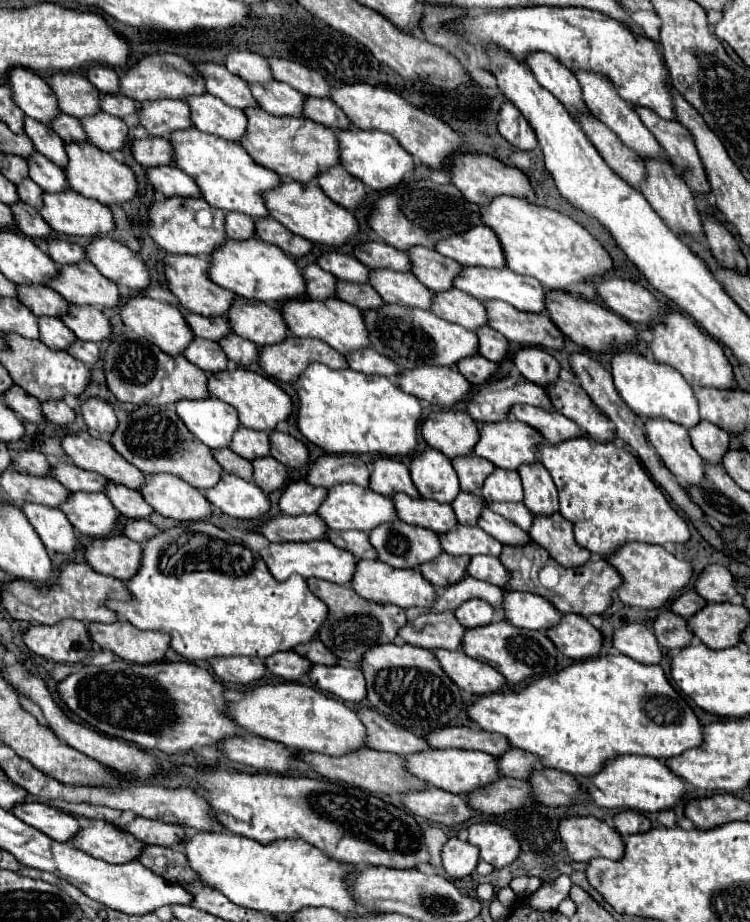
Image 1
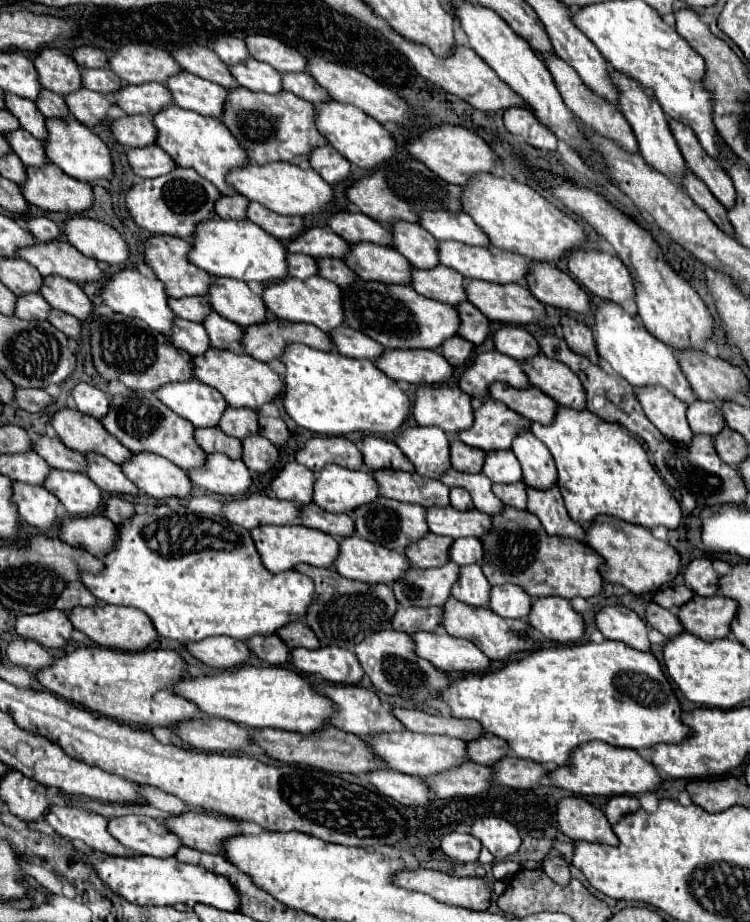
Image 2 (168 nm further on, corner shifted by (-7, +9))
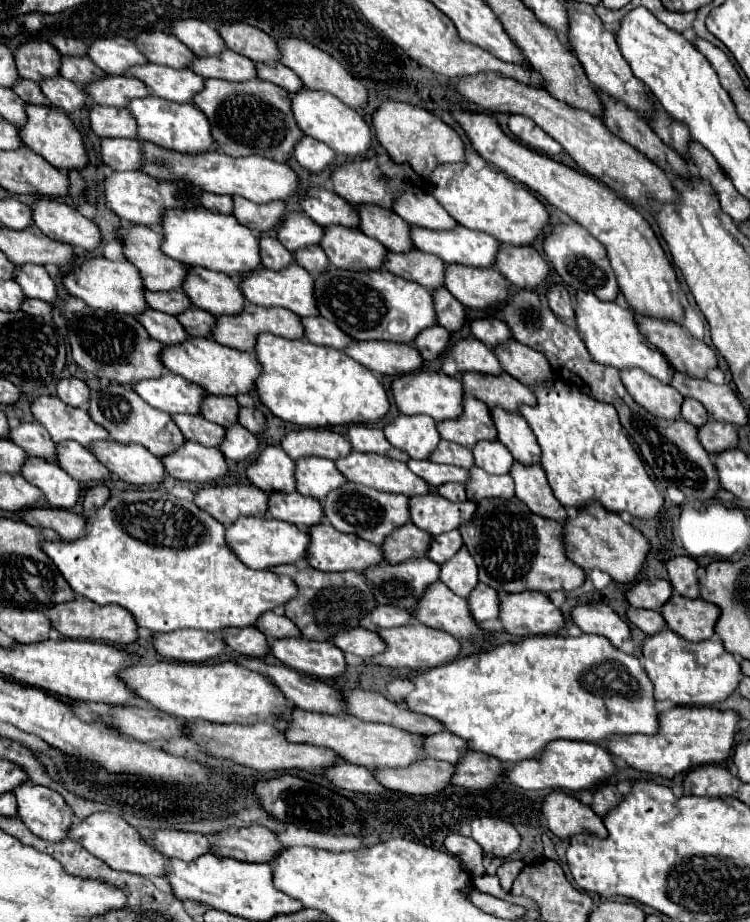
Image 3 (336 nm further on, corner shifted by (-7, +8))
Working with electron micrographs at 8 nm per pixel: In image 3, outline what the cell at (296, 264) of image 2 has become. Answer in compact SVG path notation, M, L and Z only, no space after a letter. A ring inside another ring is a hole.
M261 236L259 244L261 244L261 258L265 268L283 270L293 264L293 254L275 236Z

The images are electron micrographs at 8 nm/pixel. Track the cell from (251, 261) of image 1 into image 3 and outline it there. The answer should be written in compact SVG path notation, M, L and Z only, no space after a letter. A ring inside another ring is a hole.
M205 208L195 210L165 210L163 214L163 244L161 250L173 258L183 262L185 266L201 266L207 270L217 270L225 274L251 274L261 268L261 248L259 236L253 234L247 226L241 226L237 218L215 214Z

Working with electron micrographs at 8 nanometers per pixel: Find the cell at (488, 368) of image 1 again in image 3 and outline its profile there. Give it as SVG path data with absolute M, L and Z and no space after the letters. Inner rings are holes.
M433 326L417 336L415 346L419 348L425 360L435 360L449 348L449 342L451 342L451 334L441 326Z

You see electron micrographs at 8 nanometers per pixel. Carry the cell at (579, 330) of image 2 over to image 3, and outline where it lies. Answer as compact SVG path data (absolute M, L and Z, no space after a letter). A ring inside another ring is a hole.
M561 284L551 286L547 292L547 298L549 298L549 306L551 306L553 314L557 314L557 318L561 318L565 324L575 324L573 302L571 302L571 296L565 286L561 286Z

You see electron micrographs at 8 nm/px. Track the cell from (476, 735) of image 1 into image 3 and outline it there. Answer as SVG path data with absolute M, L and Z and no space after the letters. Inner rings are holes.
M347 690L343 696L347 698L347 712L359 720L381 722L423 736L445 730L445 726L433 722L433 718L425 718L425 714L413 714L411 710L405 710L405 706L397 706L381 694L367 690Z

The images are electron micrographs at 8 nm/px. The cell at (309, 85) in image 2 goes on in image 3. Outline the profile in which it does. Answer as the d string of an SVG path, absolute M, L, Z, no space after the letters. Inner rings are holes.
M277 62L277 64L257 64L257 74L259 74L261 80L269 80L269 82L285 88L291 94L297 94L297 90L303 88L301 78L297 78L297 74L293 74L293 70L289 70L281 62Z

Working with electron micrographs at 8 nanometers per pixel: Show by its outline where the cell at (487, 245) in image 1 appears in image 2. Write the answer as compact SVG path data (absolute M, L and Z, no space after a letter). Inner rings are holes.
M421 211L419 225L425 227L439 241L461 241L467 245L487 245L489 239L467 213L449 211Z

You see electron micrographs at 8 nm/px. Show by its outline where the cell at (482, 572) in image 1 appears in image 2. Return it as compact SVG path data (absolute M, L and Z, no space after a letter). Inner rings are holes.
M461 537L455 539L453 545L449 547L449 561L457 563L457 565L471 565L477 563L481 565L481 543L475 537Z

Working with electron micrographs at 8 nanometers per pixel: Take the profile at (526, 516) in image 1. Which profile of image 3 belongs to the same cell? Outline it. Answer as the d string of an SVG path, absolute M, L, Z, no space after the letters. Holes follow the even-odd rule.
M471 468L469 470L471 478L469 478L469 486L465 486L467 490L467 498L473 502L481 502L483 498L515 498L515 484L513 478L507 476L491 476L485 474L481 468Z

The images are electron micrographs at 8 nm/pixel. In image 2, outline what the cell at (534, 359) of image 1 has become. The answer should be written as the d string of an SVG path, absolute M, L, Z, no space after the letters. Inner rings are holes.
M507 325L495 331L493 343L499 353L505 353L517 361L523 361L525 357L535 357L541 353L535 337L523 327L515 327L515 325Z

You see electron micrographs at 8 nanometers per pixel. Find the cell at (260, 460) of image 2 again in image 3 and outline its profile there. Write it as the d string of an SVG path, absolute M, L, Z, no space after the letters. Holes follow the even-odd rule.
M231 426L225 432L225 442L221 444L221 452L227 460L243 462L251 456L255 456L261 450L259 440L255 434L249 434L243 426Z

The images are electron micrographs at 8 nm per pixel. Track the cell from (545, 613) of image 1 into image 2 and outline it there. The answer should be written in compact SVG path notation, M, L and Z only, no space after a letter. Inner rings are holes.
M517 585L491 587L489 607L501 617L511 617L511 619L527 617L529 605L531 605L531 597L527 593L521 593Z

